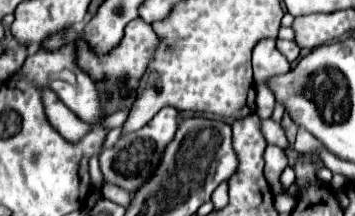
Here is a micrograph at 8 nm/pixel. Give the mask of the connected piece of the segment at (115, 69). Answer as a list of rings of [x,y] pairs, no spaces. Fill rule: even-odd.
[[[136,18],[136,20],[132,20],[132,22],[126,26],[126,34],[124,34],[120,46],[118,46],[114,52],[110,52],[106,58],[98,58],[96,54],[92,54],[90,48],[88,48],[88,44],[84,42],[84,36],[78,34],[74,28],[68,28],[64,34],[52,36],[50,40],[46,40],[46,42],[44,42],[44,48],[56,50],[56,48],[60,48],[60,46],[72,42],[74,36],[76,36],[76,40],[78,40],[76,44],[78,44],[78,60],[80,60],[80,66],[82,66],[94,80],[102,80],[102,78],[106,78],[106,80],[116,80],[116,78],[120,78],[122,74],[126,74],[132,86],[136,86],[136,82],[142,78],[142,74],[144,74],[144,70],[146,70],[146,64],[150,64],[150,60],[152,60],[150,56],[154,54],[156,44],[158,44],[158,36],[154,34],[152,26],[146,24],[146,22],[142,22],[140,18]]]

